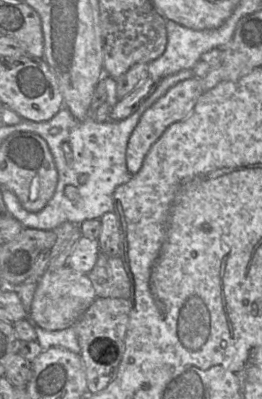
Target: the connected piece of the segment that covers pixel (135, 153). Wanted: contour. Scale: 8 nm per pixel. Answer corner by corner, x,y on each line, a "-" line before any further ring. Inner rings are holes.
192,77
171,87
152,106
146,109
133,130
126,149
126,165
128,171
135,175
142,167
145,156
151,146
161,137
165,130
178,121
187,118
193,111
200,96
204,93
201,80

